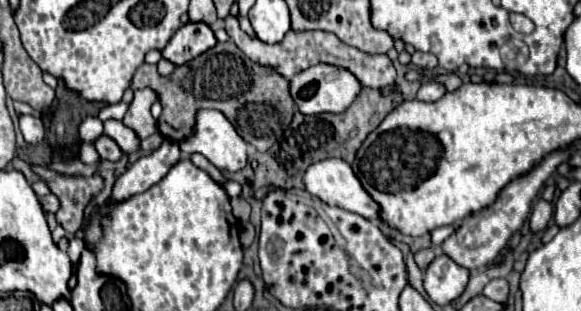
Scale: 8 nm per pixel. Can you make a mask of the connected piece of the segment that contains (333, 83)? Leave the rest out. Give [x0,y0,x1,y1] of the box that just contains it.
[290,64,362,116]

